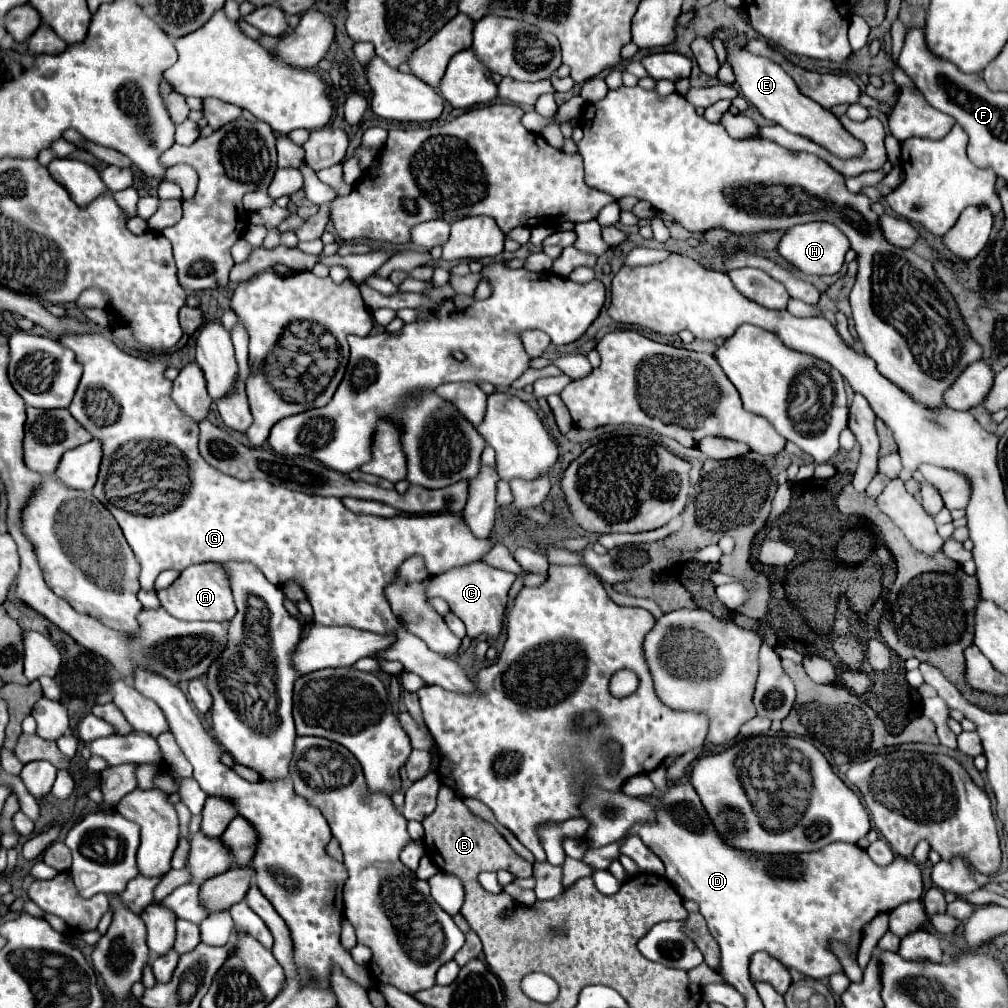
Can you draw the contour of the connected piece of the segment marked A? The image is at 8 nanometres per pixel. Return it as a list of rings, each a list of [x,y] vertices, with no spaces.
[[[216,562],[192,564],[190,568],[182,570],[180,576],[164,590],[156,592],[160,598],[162,608],[166,608],[174,618],[180,620],[214,620],[214,622],[228,622],[236,614],[234,596],[230,590],[230,578]]]

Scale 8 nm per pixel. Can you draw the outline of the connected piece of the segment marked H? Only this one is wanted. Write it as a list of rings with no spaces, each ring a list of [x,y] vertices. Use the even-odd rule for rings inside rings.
[[[808,222],[786,230],[778,242],[778,252],[804,274],[838,274],[850,250],[848,238],[830,222]]]

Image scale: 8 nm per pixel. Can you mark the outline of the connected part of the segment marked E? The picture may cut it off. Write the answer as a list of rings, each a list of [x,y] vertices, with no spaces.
[[[726,44],[726,54],[728,54],[728,64],[732,66],[732,72],[736,76],[736,84],[740,86],[746,100],[752,106],[756,106],[764,118],[768,118],[774,124],[784,126],[792,134],[810,138],[812,142],[828,148],[828,152],[832,152],[844,160],[858,156],[864,150],[864,146],[860,146],[858,140],[844,130],[840,120],[830,110],[822,108],[812,98],[808,98],[800,92],[796,82],[776,62],[750,54],[744,46],[736,46],[736,44]]]

